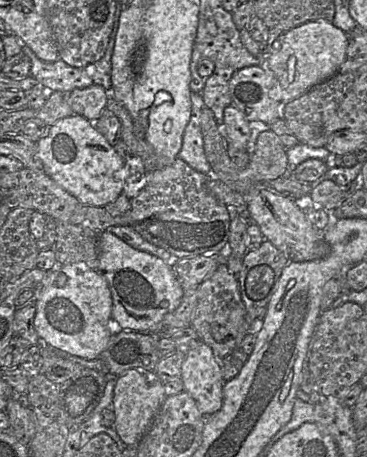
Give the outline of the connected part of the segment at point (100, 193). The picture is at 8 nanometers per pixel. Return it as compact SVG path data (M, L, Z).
M73 114L58 120L36 146L45 173L80 203L104 207L123 193L125 161L85 117Z

